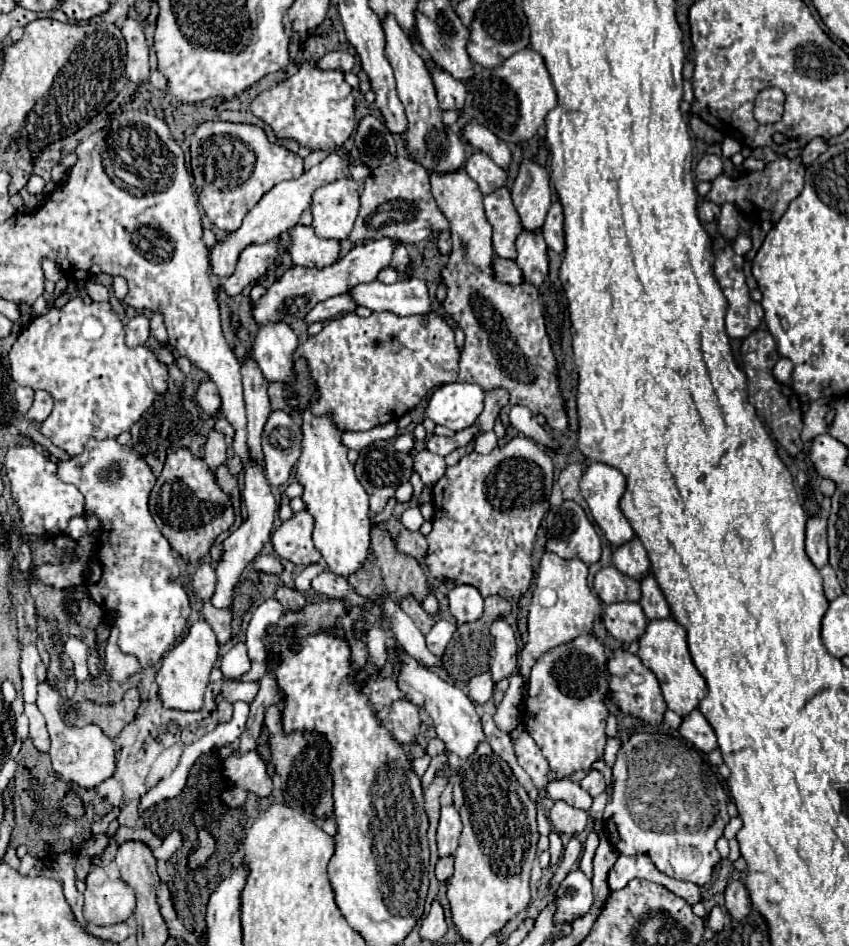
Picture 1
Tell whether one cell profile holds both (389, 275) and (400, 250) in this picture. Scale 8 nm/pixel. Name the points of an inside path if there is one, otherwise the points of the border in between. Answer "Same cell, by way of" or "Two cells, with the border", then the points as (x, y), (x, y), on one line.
Two cells, with the border (391, 264), (396, 269), (399, 269), (401, 272), (404, 272), (407, 276)

